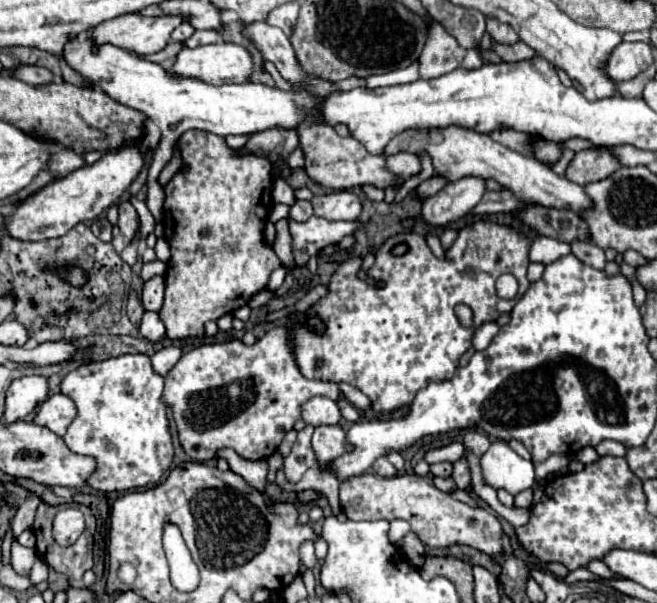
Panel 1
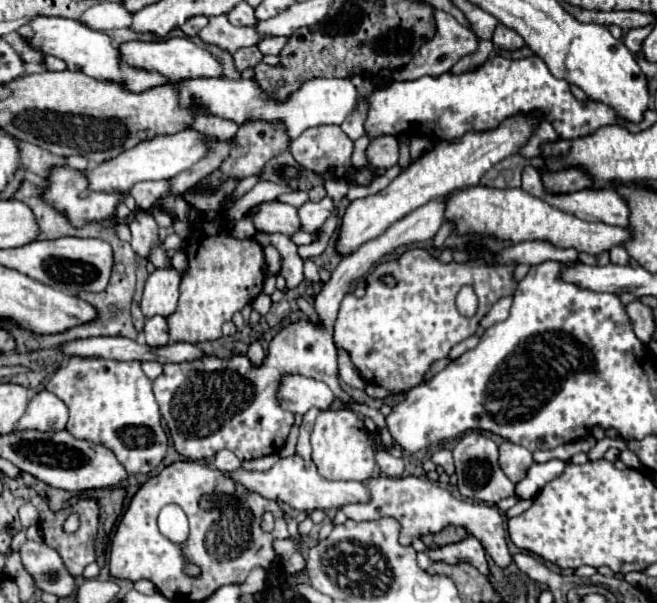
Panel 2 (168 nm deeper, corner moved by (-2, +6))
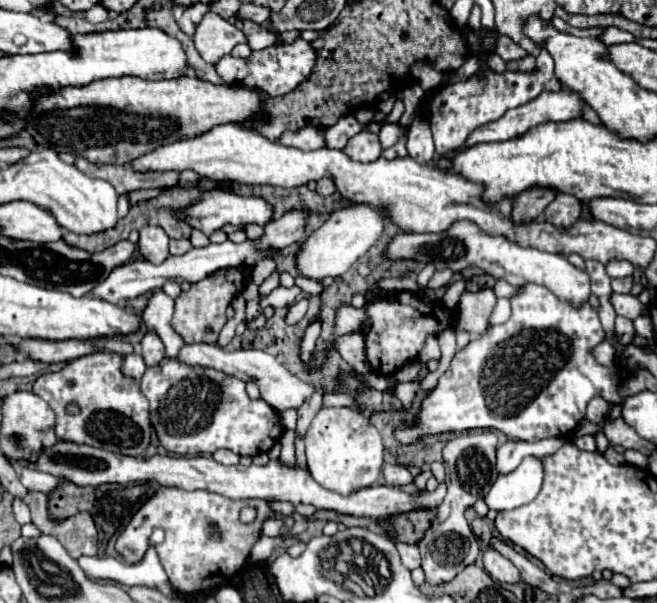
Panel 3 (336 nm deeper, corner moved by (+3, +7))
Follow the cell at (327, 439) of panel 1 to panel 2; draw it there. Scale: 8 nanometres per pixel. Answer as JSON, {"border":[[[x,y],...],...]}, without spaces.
{"border":[[[349,407],[341,409],[327,409],[315,421],[315,429],[311,433],[311,447],[313,447],[313,463],[325,479],[339,479],[339,481],[369,481],[375,471],[375,449],[365,429],[363,419],[351,411]]]}

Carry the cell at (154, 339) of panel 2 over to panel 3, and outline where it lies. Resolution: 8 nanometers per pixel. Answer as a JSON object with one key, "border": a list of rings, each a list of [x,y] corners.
{"border":[[[146,332],[142,338],[142,358],[148,366],[156,366],[164,358],[164,346],[158,334]]]}

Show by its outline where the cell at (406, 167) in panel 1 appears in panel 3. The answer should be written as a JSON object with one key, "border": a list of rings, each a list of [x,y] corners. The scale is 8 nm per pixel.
{"border":[[[360,132],[348,140],[344,152],[358,162],[374,162],[382,156],[380,138],[378,134],[372,134],[372,132]]]}

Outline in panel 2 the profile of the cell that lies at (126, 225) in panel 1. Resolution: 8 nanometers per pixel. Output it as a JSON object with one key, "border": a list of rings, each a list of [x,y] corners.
{"border":[[[143,211],[137,213],[137,219],[131,223],[131,235],[133,235],[131,245],[133,245],[133,251],[147,259],[149,253],[151,253],[151,247],[159,241],[157,231],[159,231],[159,225],[157,225],[157,221],[151,215],[147,215]]]}

